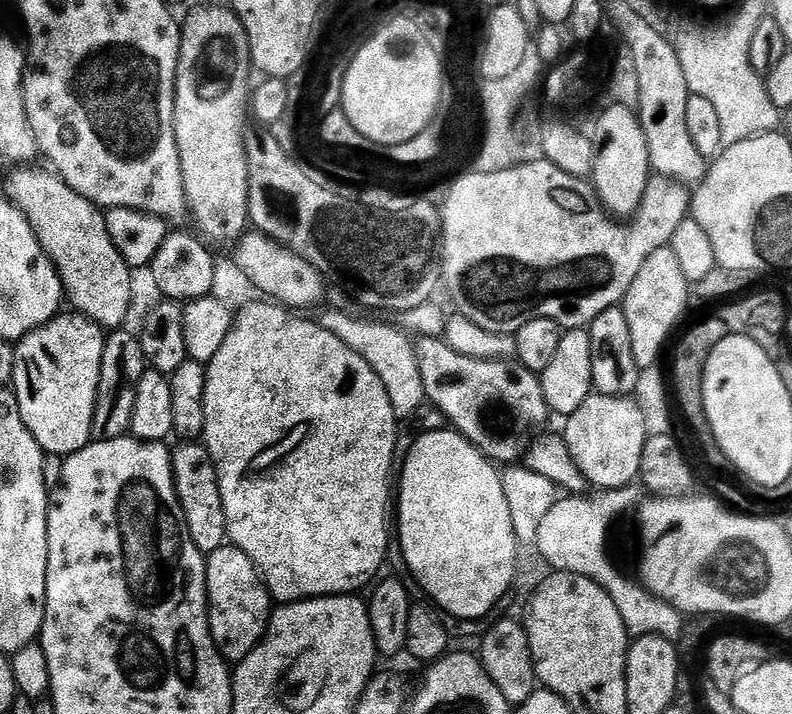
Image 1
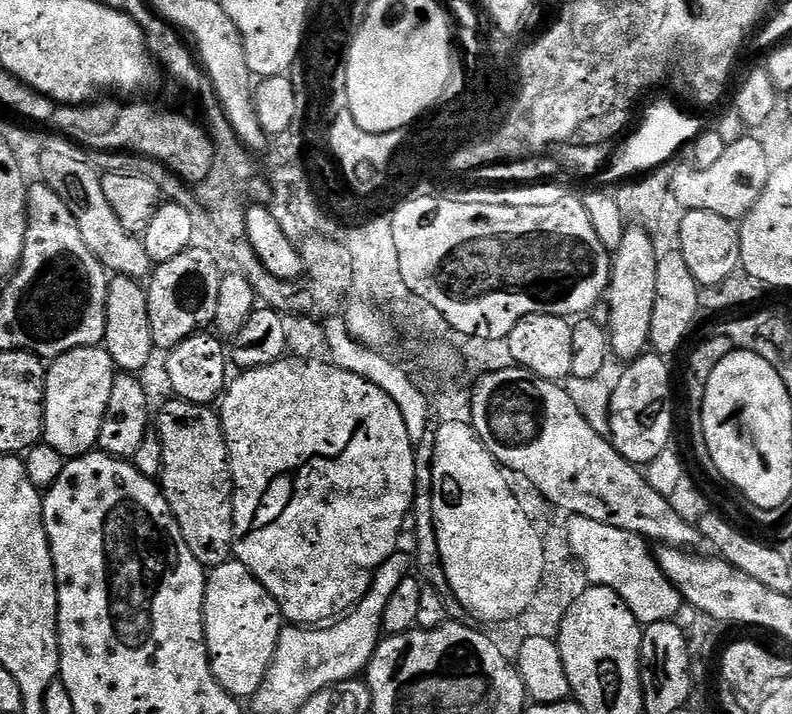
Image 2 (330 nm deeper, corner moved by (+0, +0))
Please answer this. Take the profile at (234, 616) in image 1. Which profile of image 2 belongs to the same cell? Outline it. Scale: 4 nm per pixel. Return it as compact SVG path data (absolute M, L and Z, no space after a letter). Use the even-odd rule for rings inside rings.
M235 558L227 560L225 564L219 564L207 573L204 581L204 641L208 647L208 661L214 678L220 683L222 690L226 690L231 696L251 698L260 689L270 662L274 658L280 630L285 624L276 599L239 560Z

